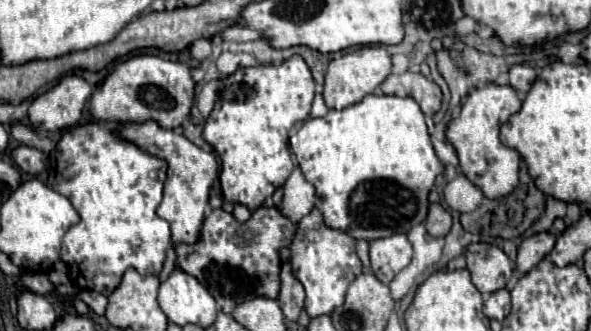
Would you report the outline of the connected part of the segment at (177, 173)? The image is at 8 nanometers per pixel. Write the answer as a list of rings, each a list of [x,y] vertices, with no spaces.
[[[148,121],[142,125],[128,123],[120,129],[120,135],[138,147],[146,149],[156,157],[164,157],[168,161],[168,179],[164,183],[164,199],[158,207],[158,215],[170,223],[172,243],[196,243],[200,239],[200,229],[204,223],[204,211],[208,207],[208,195],[214,179],[218,177],[218,163],[212,153],[202,151],[192,141],[182,135],[172,133],[170,129],[162,129],[158,123]]]

